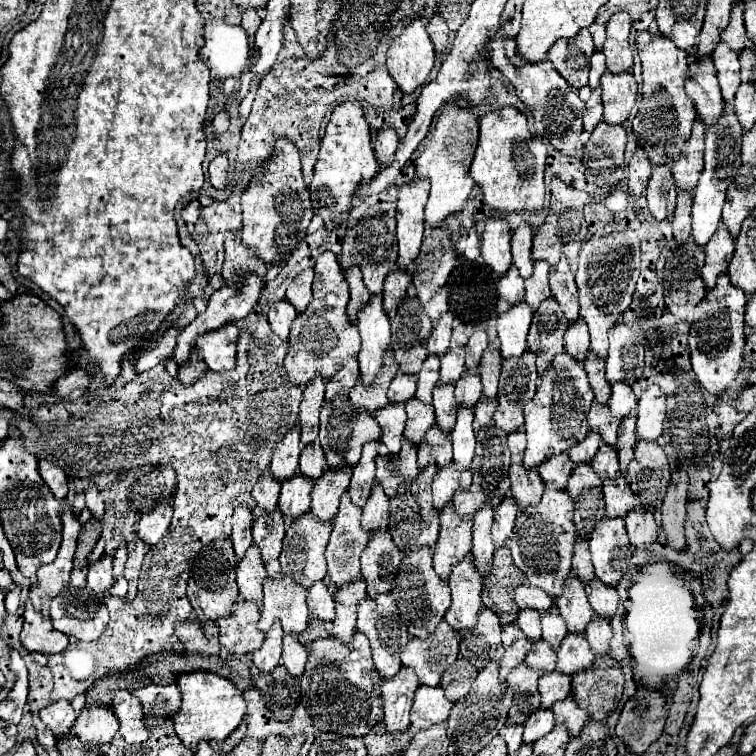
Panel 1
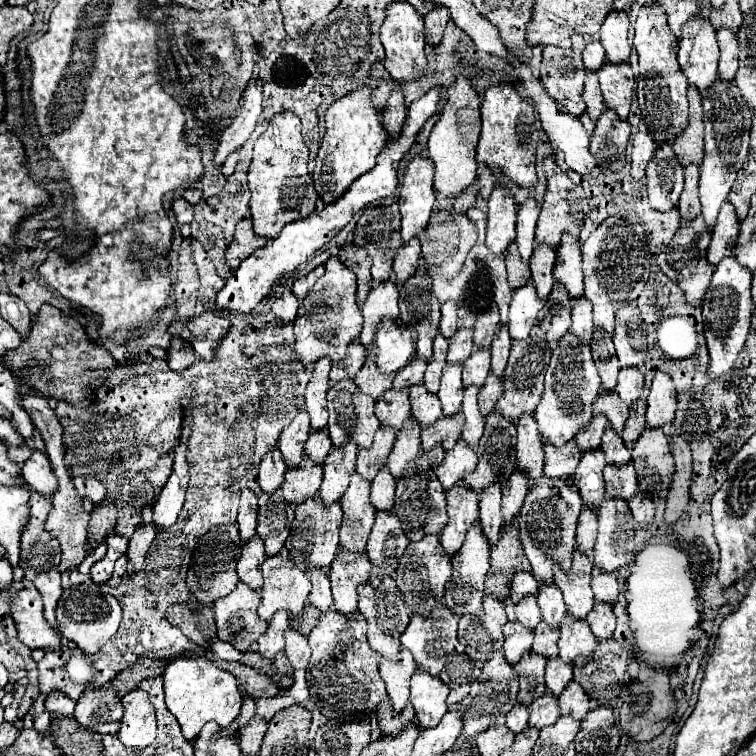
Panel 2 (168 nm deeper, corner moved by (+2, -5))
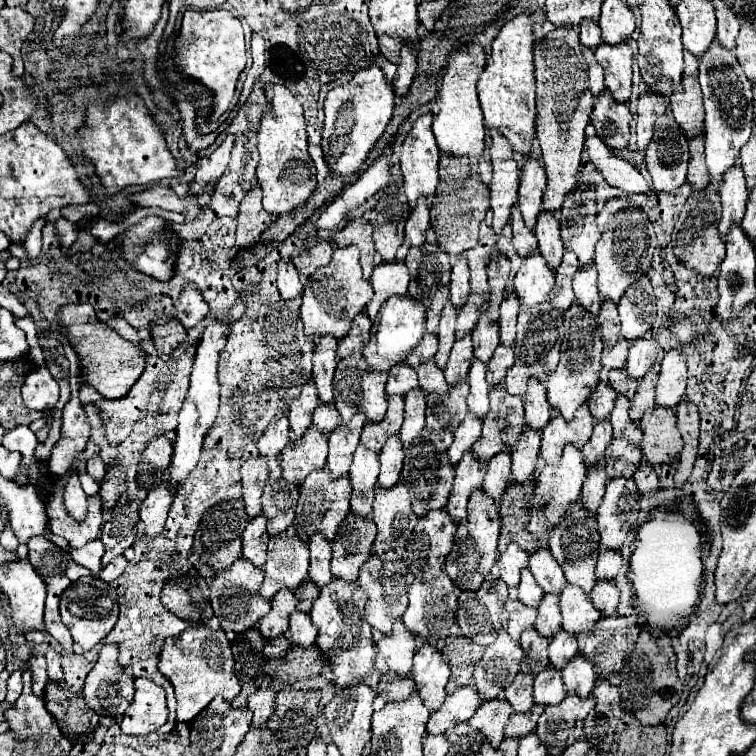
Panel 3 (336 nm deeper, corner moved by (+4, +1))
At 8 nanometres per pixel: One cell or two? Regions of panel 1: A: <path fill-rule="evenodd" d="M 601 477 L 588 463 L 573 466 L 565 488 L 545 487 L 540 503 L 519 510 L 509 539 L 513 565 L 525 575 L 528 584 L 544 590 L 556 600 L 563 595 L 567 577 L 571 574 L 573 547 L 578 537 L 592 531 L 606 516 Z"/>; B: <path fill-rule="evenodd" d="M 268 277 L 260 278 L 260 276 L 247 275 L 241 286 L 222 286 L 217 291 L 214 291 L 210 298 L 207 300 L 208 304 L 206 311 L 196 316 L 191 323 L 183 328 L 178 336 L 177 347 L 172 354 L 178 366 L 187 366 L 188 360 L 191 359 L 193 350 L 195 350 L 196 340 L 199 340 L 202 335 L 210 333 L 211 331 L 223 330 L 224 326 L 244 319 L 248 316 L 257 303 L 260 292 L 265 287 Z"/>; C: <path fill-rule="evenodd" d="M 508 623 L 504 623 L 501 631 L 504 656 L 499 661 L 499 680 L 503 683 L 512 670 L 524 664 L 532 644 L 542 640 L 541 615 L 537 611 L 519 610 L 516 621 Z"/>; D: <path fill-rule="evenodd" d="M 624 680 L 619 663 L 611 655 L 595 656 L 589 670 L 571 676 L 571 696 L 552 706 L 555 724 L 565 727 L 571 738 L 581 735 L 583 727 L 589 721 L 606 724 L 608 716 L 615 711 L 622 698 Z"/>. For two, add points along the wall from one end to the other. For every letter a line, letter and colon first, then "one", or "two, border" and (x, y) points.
A: two, border (565, 488), (572, 502), (572, 522), (574, 532), (578, 536)
B: one
C: two, border (516, 621), (516, 626), (533, 643)
D: two, border (571, 696), (581, 708), (589, 720)

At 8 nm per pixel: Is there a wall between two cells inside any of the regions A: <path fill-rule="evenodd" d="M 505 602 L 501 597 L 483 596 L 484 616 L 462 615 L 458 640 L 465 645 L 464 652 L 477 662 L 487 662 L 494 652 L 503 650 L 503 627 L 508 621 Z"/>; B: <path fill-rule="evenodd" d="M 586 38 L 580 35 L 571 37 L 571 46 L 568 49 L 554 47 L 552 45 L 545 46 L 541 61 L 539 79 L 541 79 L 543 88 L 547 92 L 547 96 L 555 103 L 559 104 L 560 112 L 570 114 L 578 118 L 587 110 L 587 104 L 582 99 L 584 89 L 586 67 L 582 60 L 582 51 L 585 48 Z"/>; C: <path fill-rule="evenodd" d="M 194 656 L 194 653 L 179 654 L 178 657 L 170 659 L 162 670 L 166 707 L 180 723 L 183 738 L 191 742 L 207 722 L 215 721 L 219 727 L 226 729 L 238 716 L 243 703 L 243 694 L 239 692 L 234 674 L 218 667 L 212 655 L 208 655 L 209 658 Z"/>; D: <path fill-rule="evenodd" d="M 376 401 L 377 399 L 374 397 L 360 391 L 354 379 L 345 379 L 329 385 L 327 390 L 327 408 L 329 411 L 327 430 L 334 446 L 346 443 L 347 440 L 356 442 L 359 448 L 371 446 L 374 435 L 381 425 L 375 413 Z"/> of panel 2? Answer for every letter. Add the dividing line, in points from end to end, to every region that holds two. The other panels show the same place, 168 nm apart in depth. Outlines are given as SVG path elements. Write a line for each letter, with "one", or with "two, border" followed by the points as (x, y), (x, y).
A: one
B: one
C: one
D: one

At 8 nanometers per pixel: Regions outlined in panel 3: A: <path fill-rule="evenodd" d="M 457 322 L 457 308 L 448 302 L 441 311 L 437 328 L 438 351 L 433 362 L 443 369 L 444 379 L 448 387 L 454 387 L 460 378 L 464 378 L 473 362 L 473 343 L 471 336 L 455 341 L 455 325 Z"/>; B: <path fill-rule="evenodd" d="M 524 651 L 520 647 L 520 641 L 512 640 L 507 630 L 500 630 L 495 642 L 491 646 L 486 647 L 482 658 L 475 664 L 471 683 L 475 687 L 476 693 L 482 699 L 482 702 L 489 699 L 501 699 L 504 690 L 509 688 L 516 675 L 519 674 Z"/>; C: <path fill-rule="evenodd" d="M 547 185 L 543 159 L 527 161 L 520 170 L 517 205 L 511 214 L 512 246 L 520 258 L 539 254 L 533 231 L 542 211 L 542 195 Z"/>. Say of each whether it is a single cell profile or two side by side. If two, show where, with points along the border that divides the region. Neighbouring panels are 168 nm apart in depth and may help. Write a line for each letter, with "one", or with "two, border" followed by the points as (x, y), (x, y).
A: two, border (455, 341), (449, 351), (445, 366), (442, 368)
B: one
C: two, border (517, 205), (523, 223), (532, 229)

